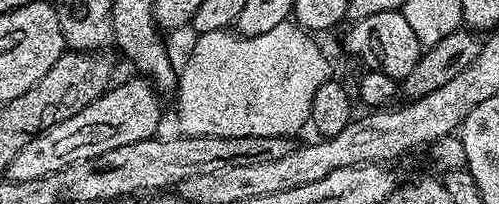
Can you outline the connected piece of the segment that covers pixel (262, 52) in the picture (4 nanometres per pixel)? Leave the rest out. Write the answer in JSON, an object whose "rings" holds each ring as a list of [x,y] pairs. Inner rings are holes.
{"rings":[[[292,20],[279,23],[279,27],[271,27],[271,31],[254,37],[243,37],[236,32],[223,29],[200,34],[196,38],[197,42],[193,45],[193,54],[186,59],[185,66],[180,66],[179,69],[179,90],[175,96],[177,96],[178,101],[177,121],[181,124],[180,132],[187,137],[199,137],[201,135],[213,135],[215,137],[246,137],[247,135],[255,135],[256,137],[293,137],[297,135],[297,132],[309,121],[311,101],[315,99],[315,93],[331,77],[328,59],[321,54],[320,47],[309,37],[312,36]]]}

